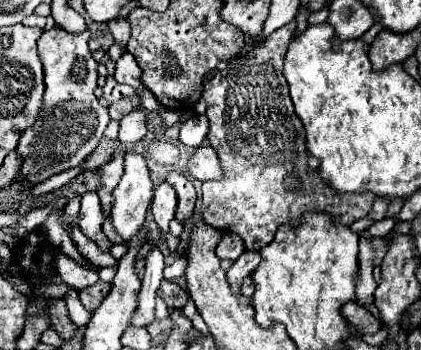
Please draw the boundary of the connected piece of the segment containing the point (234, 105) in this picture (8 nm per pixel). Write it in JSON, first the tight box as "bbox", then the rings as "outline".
{"bbox":[202,20,374,250],"outline":[[[296,20],[274,30],[260,46],[254,46],[250,54],[238,56],[228,62],[226,70],[220,70],[212,76],[212,80],[204,82],[202,98],[208,104],[206,116],[210,120],[208,140],[210,146],[218,152],[224,178],[218,182],[202,184],[202,216],[206,224],[222,230],[236,232],[242,236],[246,250],[260,250],[272,242],[278,226],[300,218],[304,212],[328,212],[340,224],[350,226],[358,218],[368,216],[372,210],[374,194],[372,192],[348,192],[338,194],[326,180],[318,176],[316,170],[308,166],[308,148],[306,148],[306,132],[292,108],[292,100],[288,94],[288,82],[282,76],[282,64],[288,50],[288,44],[296,32]]]}

